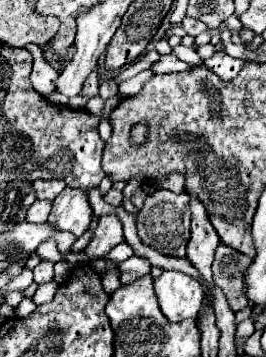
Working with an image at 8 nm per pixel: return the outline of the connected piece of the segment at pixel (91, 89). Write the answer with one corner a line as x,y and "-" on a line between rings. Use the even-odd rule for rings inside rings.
96,70
86,78
86,82
84,82
84,88
82,88
82,96
88,96
88,98
94,98
94,96
98,96
98,88
100,88
100,82
98,82
98,74
96,74

